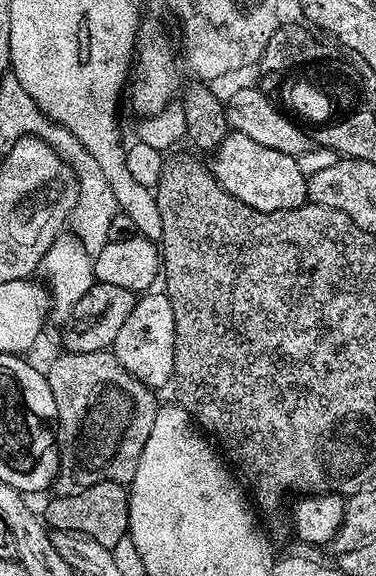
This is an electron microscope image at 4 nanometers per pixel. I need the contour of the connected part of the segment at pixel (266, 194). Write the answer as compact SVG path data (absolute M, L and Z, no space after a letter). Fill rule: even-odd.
M229 131L210 158L210 171L222 190L234 194L234 198L246 202L246 206L254 210L294 210L307 201L308 177L298 170L296 157L282 154L282 150L270 150L270 146L261 146L246 134Z

